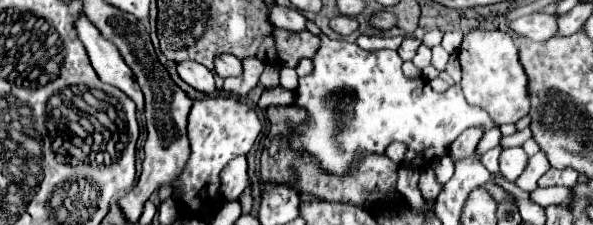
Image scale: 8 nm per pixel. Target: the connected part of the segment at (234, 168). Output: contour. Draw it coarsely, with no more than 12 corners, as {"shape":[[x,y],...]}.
{"shape":[[246,156],[222,168],[220,192],[238,200],[250,186]]}

